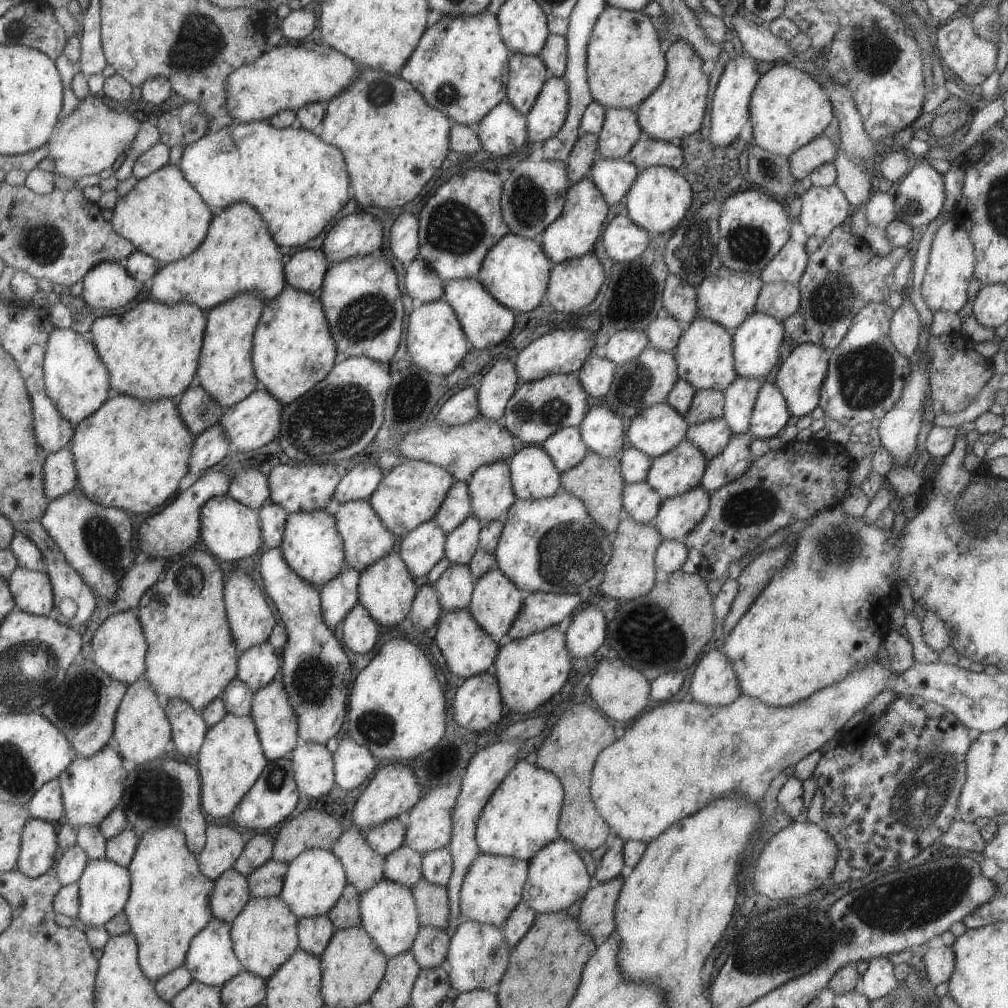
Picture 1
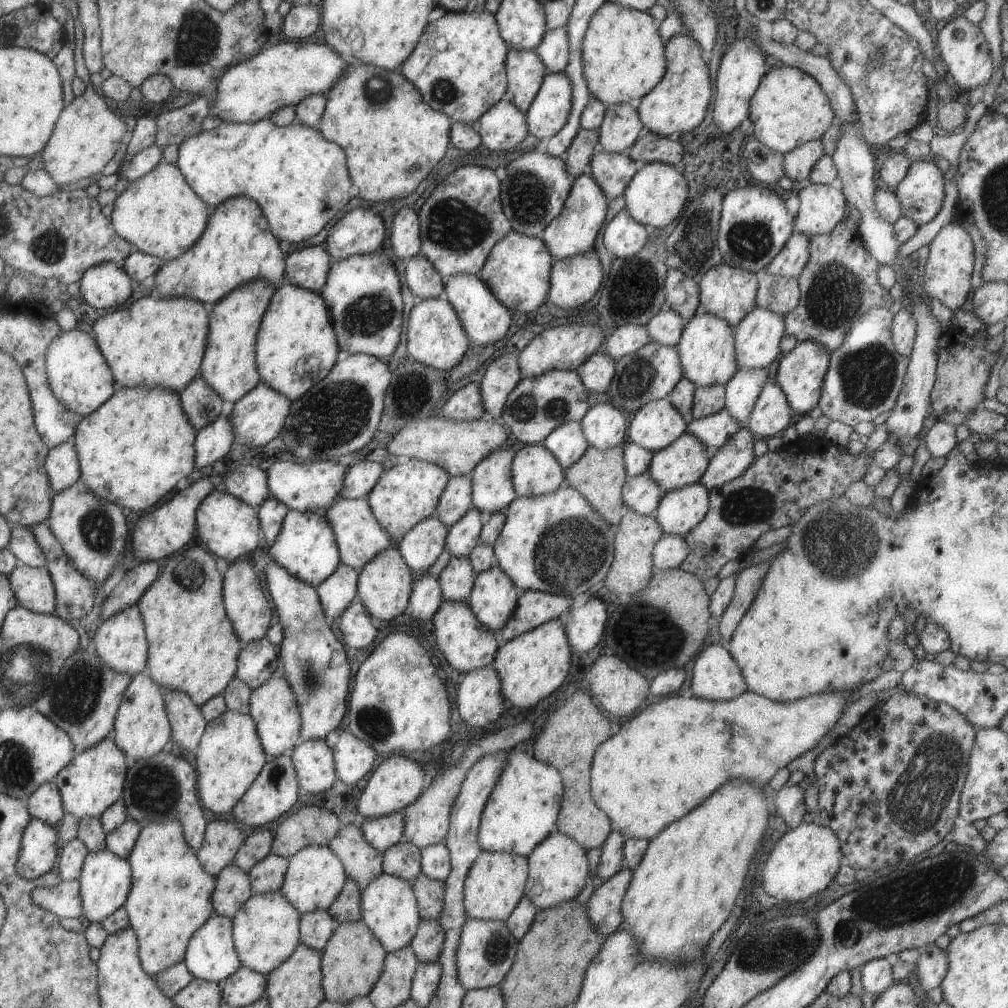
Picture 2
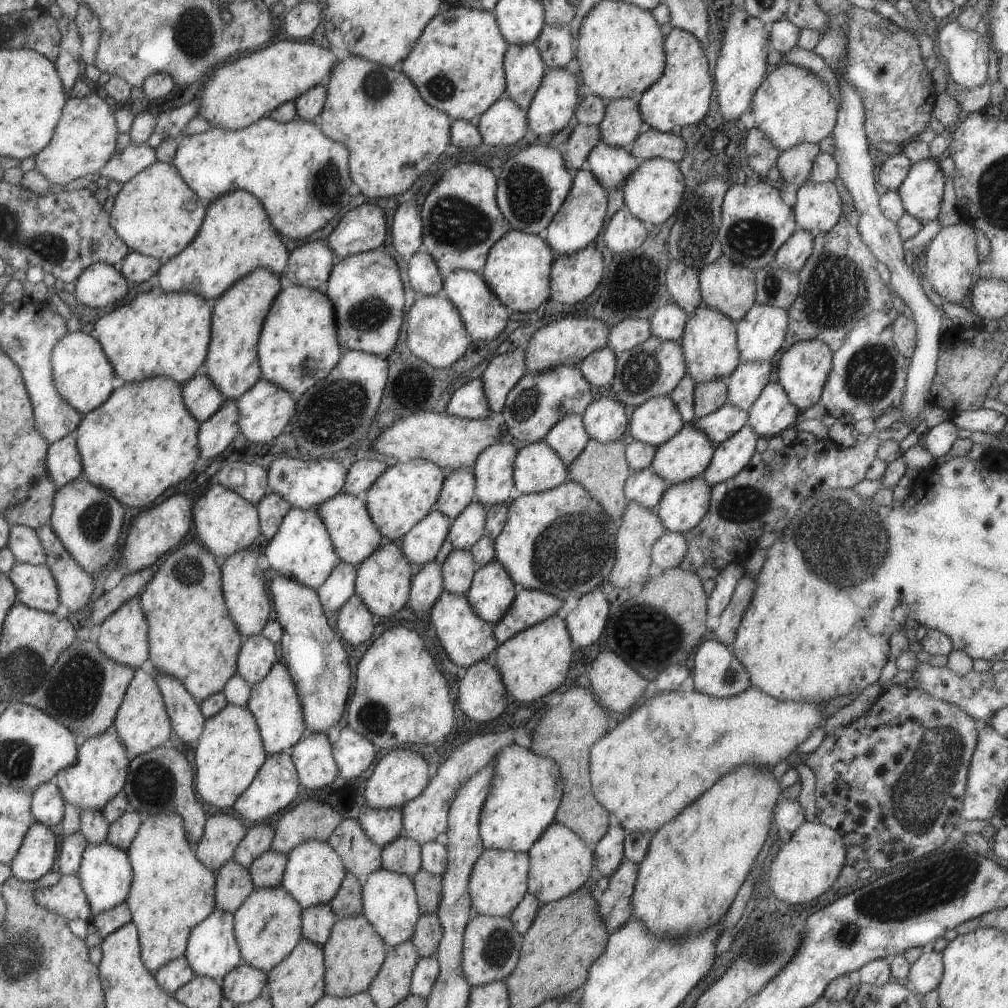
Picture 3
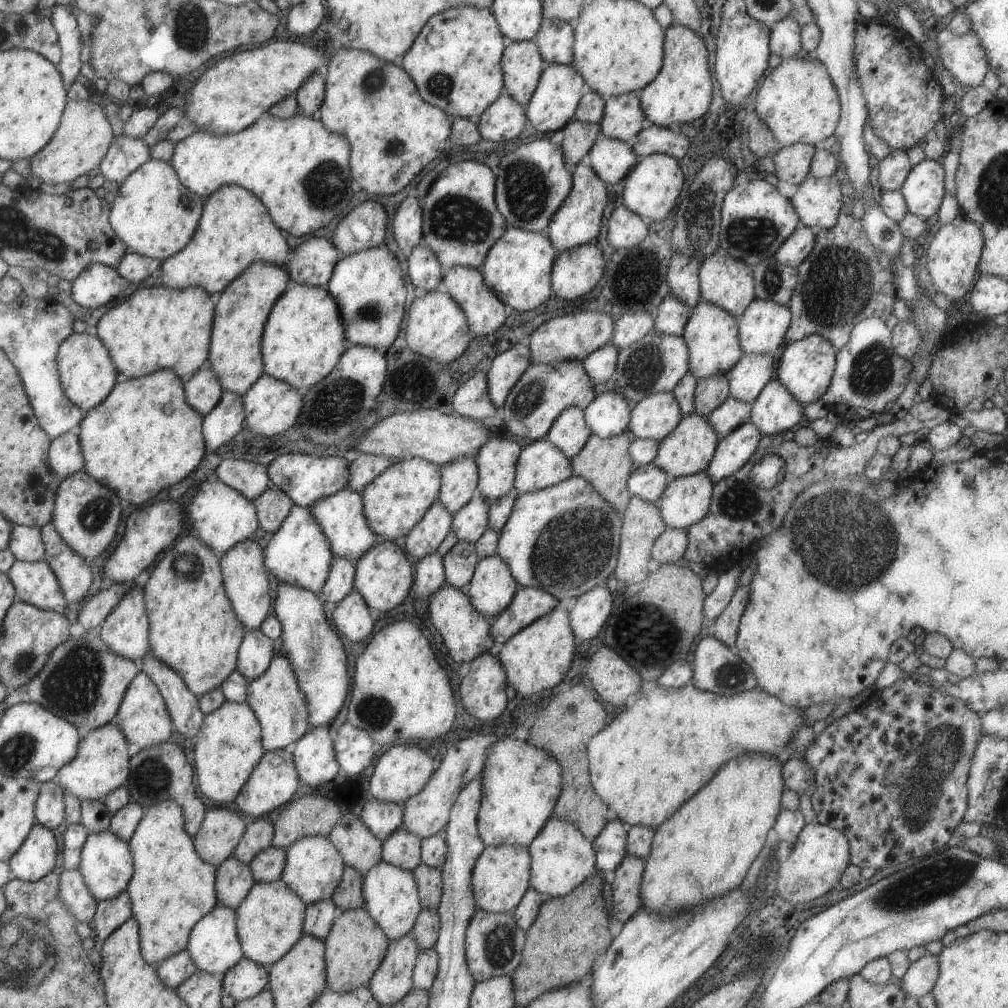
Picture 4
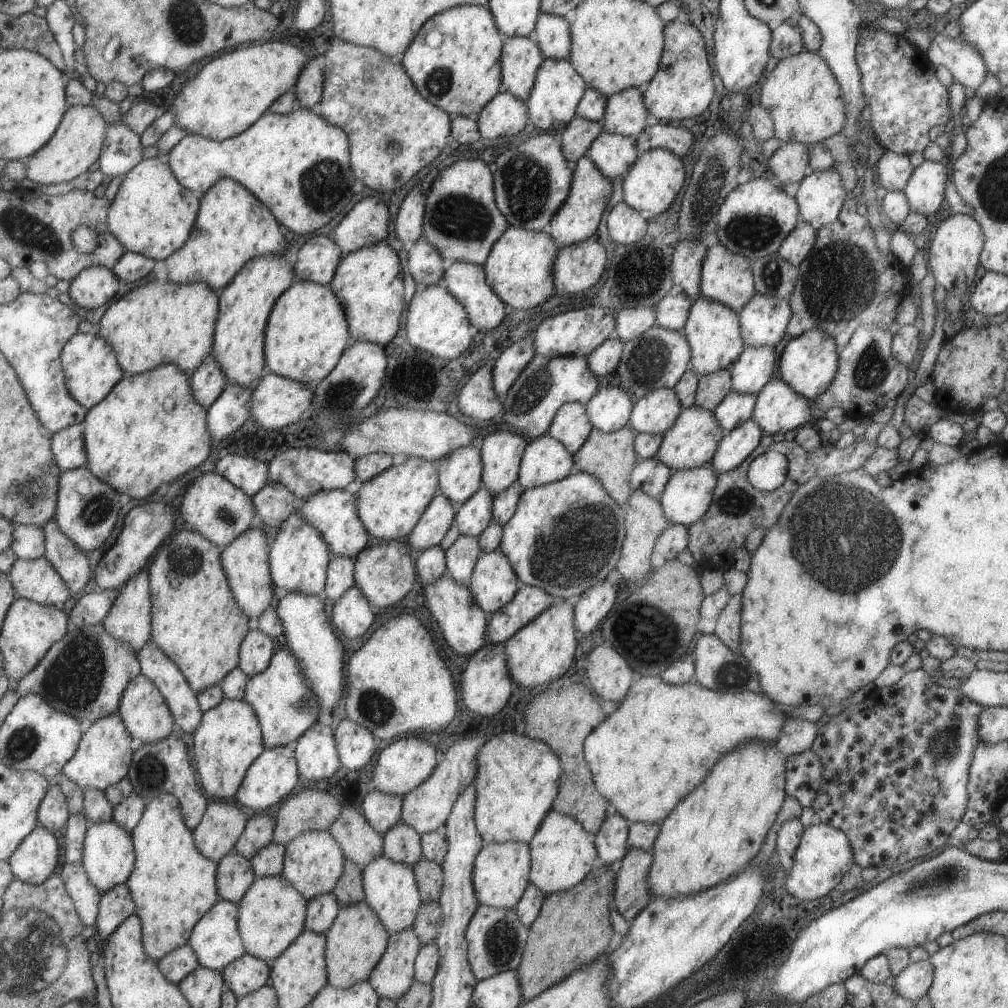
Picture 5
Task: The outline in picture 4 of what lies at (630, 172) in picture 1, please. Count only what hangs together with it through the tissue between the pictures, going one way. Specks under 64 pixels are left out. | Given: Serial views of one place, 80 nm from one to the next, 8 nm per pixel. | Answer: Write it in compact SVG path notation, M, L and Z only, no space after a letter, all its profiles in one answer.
M599 133L588 152L589 166L606 184L615 184L637 164L632 145Z

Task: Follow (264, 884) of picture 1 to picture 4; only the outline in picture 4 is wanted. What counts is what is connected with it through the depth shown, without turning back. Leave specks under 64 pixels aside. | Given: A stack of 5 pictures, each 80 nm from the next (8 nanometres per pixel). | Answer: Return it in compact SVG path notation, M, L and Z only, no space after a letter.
M269 846L253 856L248 865L255 882L279 880L285 864L285 855L284 849Z

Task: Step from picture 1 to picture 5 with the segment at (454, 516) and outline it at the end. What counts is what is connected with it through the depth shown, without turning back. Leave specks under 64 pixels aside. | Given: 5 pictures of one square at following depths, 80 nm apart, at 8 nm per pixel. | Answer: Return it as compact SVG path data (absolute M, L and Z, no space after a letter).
M477 442L460 446L435 463L439 490L454 507L482 486L482 462Z

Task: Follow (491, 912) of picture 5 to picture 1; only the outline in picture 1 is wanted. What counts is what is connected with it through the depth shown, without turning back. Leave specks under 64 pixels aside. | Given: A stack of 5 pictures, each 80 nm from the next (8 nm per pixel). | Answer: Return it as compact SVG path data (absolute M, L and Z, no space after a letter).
M461 920L450 936L444 966L451 988L457 993L477 989L494 990L508 965L511 948L505 942L504 928Z

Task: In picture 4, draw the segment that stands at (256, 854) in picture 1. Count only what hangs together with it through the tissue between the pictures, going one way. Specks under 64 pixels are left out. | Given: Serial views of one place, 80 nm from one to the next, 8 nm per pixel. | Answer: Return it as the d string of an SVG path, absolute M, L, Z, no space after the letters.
M257 817L253 822L246 824L232 855L243 864L249 864L253 856L271 846L273 833L273 824Z

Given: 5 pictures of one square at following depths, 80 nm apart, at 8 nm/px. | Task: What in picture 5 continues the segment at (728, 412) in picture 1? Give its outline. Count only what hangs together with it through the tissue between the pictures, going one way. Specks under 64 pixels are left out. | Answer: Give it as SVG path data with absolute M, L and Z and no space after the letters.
M770 346L744 347L729 369L733 391L757 394L761 390L775 368L773 349Z

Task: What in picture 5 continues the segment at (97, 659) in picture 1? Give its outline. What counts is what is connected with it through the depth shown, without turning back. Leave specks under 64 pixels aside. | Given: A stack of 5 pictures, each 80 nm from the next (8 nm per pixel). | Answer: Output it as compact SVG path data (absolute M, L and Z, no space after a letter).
M140 568L135 575L125 581L119 588L113 604L109 607L107 614L102 618L101 624L105 630L114 638L130 646L137 652L151 636L151 601L150 588L148 583L148 572Z

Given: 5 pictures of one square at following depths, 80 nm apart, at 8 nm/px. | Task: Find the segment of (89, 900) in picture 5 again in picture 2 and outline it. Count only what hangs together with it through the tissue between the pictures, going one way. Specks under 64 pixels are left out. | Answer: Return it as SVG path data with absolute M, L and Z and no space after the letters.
M78 879L61 881L52 887L35 887L31 900L43 910L58 918L77 918L82 920L82 906Z

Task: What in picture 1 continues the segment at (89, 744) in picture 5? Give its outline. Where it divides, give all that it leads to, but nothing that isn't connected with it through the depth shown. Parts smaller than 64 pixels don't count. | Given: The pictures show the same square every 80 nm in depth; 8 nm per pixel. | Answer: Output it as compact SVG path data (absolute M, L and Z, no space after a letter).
M112 736L94 755L87 758L74 755L72 761L56 778L61 791L63 820L75 830L83 825L98 826L120 801L123 794L122 784L127 773L123 767L123 758L119 754L117 743Z

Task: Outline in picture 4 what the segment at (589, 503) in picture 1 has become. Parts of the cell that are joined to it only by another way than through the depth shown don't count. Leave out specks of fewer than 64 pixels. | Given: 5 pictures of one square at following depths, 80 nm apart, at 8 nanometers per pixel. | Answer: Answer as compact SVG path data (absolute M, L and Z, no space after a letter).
M628 431L607 438L599 438L597 435L590 433L583 448L570 459L573 475L579 475L589 481L598 495L601 495L620 513L623 513L626 509L630 497L626 480L634 467L628 451L631 440L631 434Z

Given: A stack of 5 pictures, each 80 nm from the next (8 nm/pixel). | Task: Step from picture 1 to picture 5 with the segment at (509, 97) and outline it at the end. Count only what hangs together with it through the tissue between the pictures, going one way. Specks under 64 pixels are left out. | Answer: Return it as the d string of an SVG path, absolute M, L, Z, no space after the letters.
M531 36L506 37L500 56L502 89L525 103L543 59Z

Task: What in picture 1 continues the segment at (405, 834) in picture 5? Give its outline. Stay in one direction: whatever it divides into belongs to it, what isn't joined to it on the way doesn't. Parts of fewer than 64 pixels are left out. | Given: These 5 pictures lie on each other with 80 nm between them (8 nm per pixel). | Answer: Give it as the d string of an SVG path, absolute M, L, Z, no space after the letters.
M407 845L384 856L384 878L411 888L421 877L422 854Z

